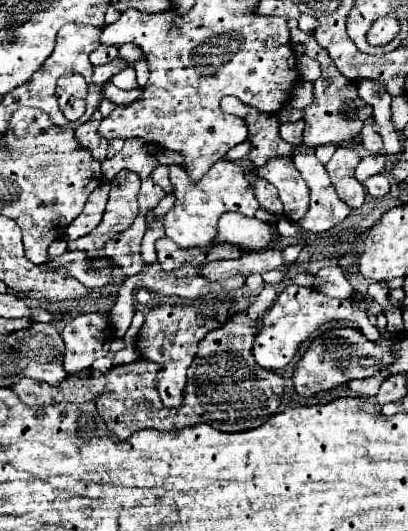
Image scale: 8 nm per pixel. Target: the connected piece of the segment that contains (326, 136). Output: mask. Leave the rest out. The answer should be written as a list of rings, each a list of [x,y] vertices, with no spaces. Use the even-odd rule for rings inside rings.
[[[299,28],[291,30],[291,42],[305,42],[305,54],[317,60],[321,65],[321,76],[317,80],[317,92],[313,84],[313,102],[305,108],[305,132],[303,146],[321,146],[331,142],[347,142],[351,136],[359,134],[365,120],[373,114],[373,108],[359,96],[357,84],[347,80],[333,63],[328,52],[321,48],[311,32],[301,32]]]

